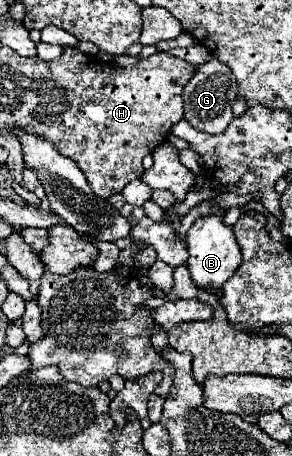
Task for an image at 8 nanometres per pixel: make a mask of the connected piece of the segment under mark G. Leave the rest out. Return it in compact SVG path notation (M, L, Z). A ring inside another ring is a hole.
M211 56L209 62L199 66L195 70L195 76L185 84L183 88L183 104L185 104L185 118L187 122L207 134L219 134L227 128L227 124L233 120L231 106L237 96L237 80L231 72L231 68L223 62L219 62L215 56Z

